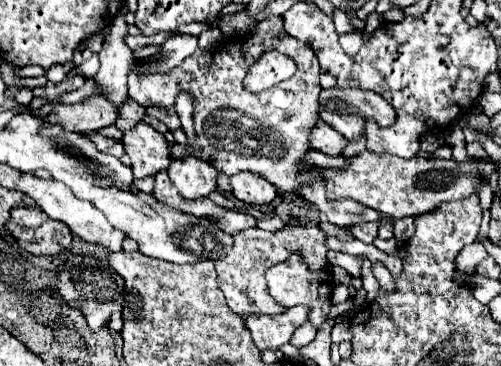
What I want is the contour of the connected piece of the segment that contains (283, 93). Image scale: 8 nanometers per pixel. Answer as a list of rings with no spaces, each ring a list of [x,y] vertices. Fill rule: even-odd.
[[[269,16],[257,24],[255,32],[245,38],[229,38],[207,50],[199,50],[185,58],[177,68],[167,74],[149,74],[137,76],[129,74],[129,98],[139,102],[141,106],[173,106],[175,96],[181,90],[187,90],[195,96],[195,132],[197,142],[187,142],[187,146],[195,148],[195,156],[201,156],[217,170],[227,176],[239,174],[243,170],[261,174],[271,184],[281,188],[283,192],[293,192],[317,206],[331,224],[349,226],[359,222],[377,222],[381,218],[373,208],[365,208],[357,204],[357,200],[327,200],[325,196],[325,180],[315,164],[301,164],[301,160],[309,154],[309,132],[313,124],[319,120],[319,62],[313,50],[289,36],[283,28],[281,16]],[[267,50],[279,50],[291,56],[297,62],[297,74],[265,92],[253,94],[243,88],[243,78],[247,66]],[[315,172],[307,184],[299,182],[299,174]]]

